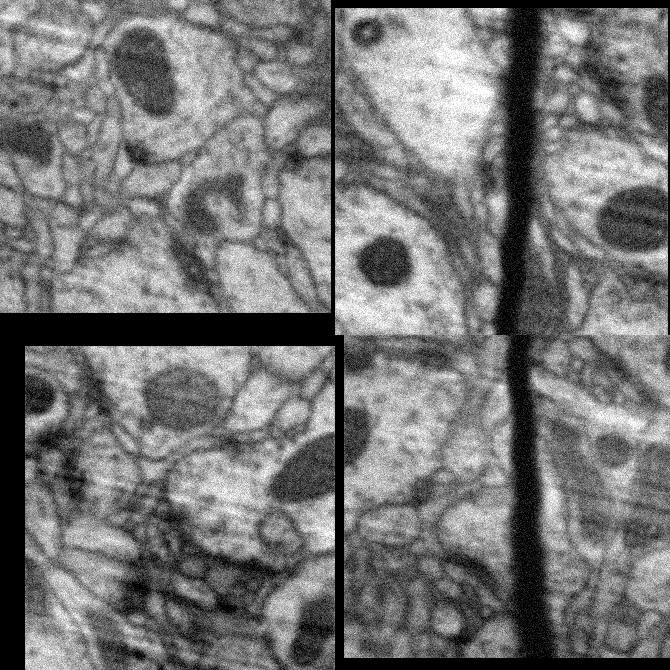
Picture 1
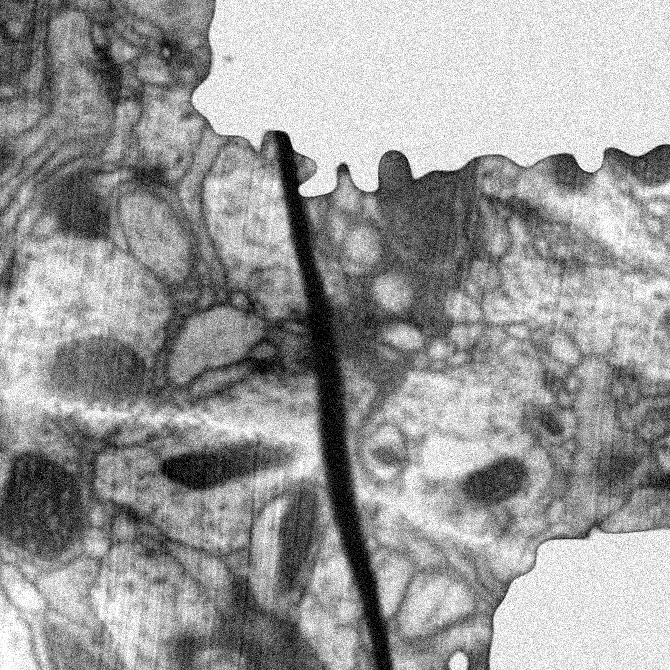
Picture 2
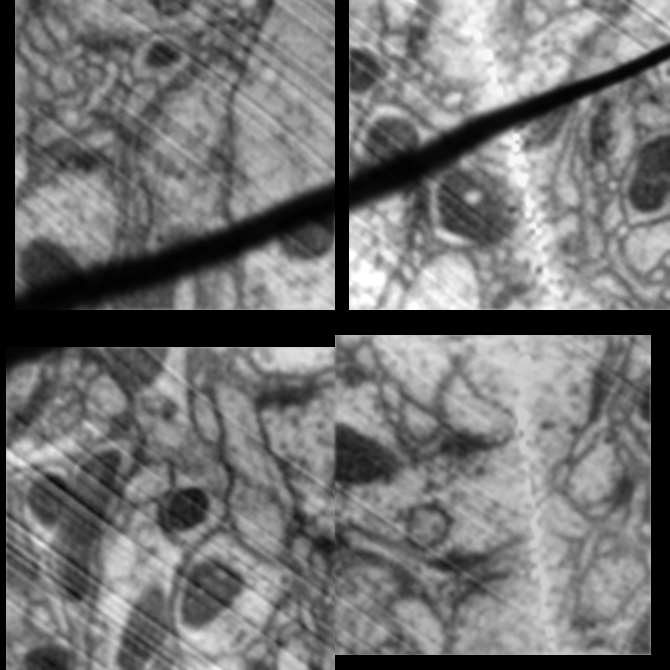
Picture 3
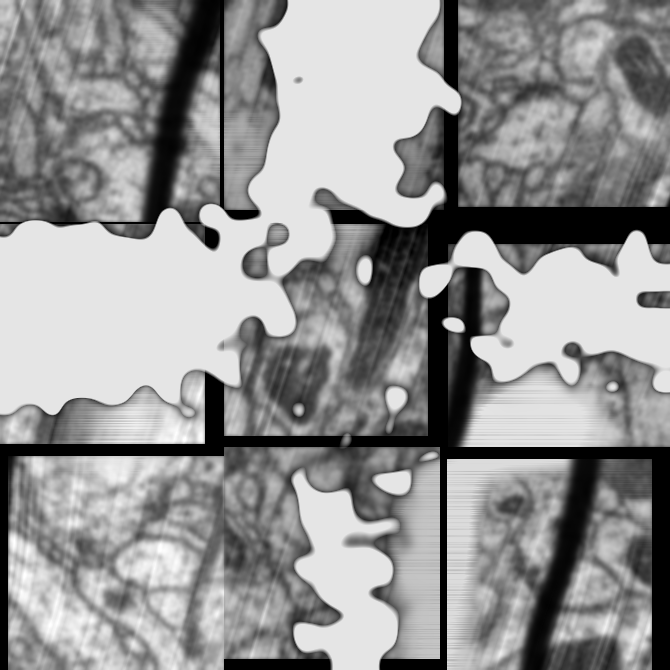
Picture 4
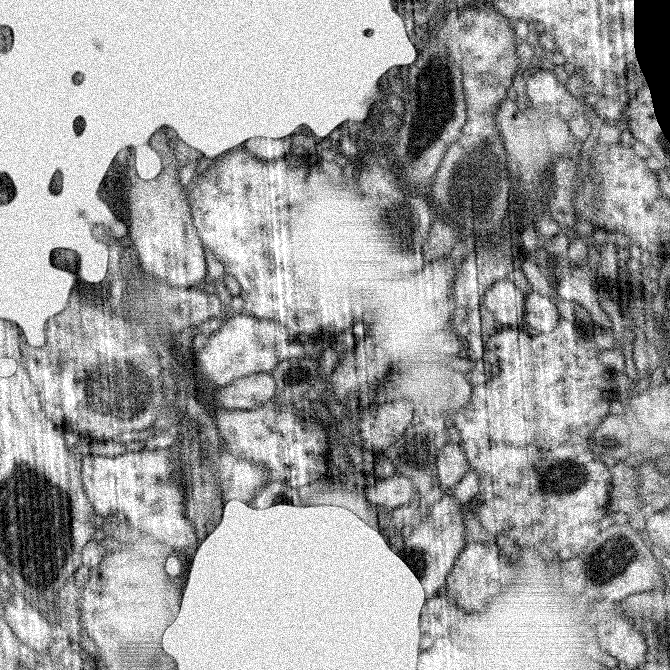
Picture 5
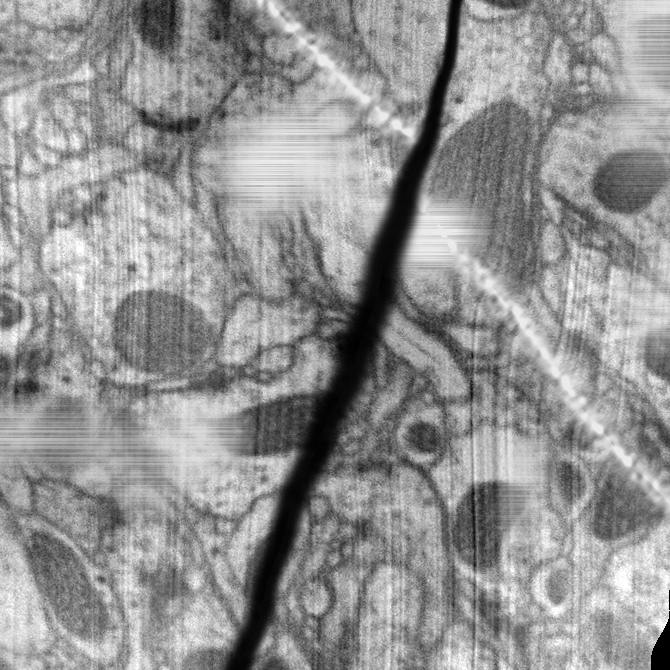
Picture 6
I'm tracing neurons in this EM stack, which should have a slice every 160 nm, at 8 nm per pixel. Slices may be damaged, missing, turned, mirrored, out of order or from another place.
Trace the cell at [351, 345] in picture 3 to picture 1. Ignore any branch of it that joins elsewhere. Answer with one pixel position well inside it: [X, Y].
[298, 275]

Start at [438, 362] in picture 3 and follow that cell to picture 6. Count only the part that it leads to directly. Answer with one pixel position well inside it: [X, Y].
[260, 259]

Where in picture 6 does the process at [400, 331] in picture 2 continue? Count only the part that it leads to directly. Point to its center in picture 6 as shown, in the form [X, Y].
[476, 340]

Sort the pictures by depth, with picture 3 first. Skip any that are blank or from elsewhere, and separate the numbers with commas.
3, 1, 6, 2, 5, 4

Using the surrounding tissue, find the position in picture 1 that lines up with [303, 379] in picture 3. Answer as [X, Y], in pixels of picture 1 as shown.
[411, 337]

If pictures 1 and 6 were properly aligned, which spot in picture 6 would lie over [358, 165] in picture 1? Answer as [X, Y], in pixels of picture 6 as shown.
[365, 121]

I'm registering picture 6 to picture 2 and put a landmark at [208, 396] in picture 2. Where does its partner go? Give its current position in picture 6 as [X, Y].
[274, 368]

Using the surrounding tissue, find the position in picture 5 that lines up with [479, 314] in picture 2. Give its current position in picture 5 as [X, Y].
[537, 325]

